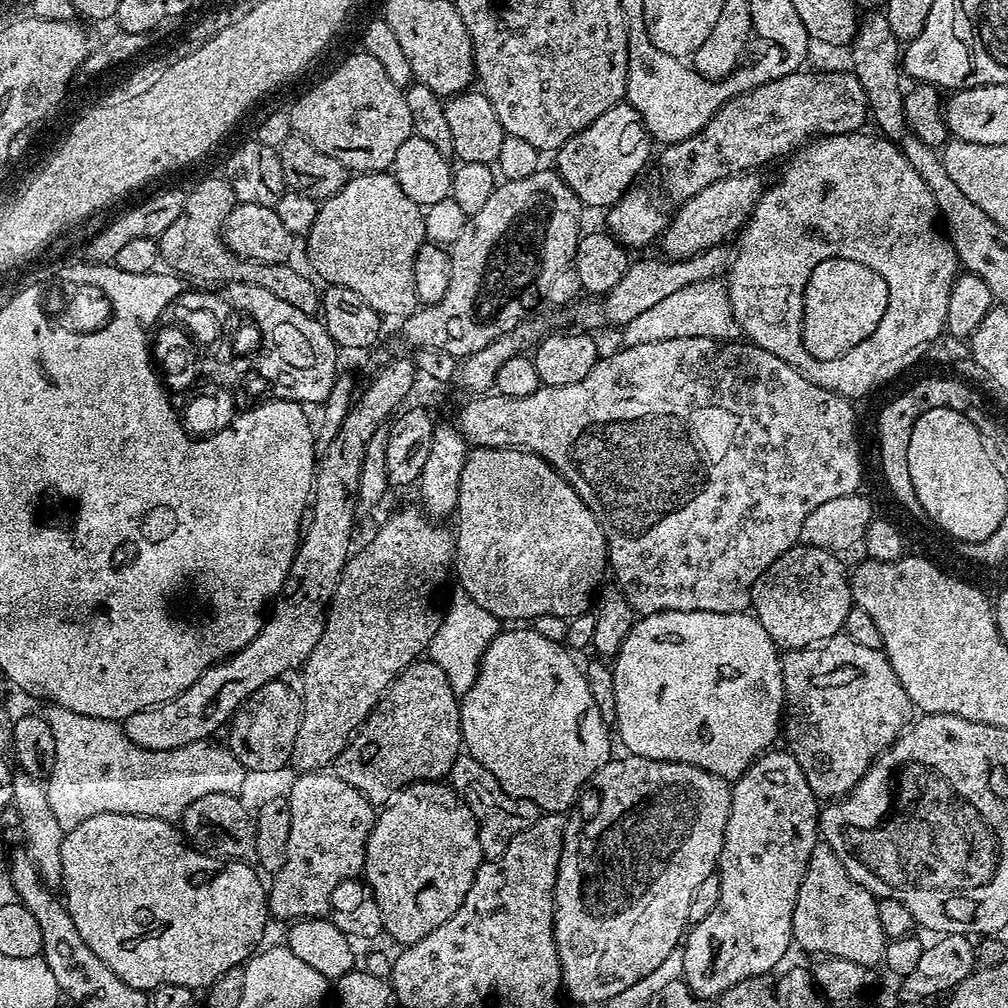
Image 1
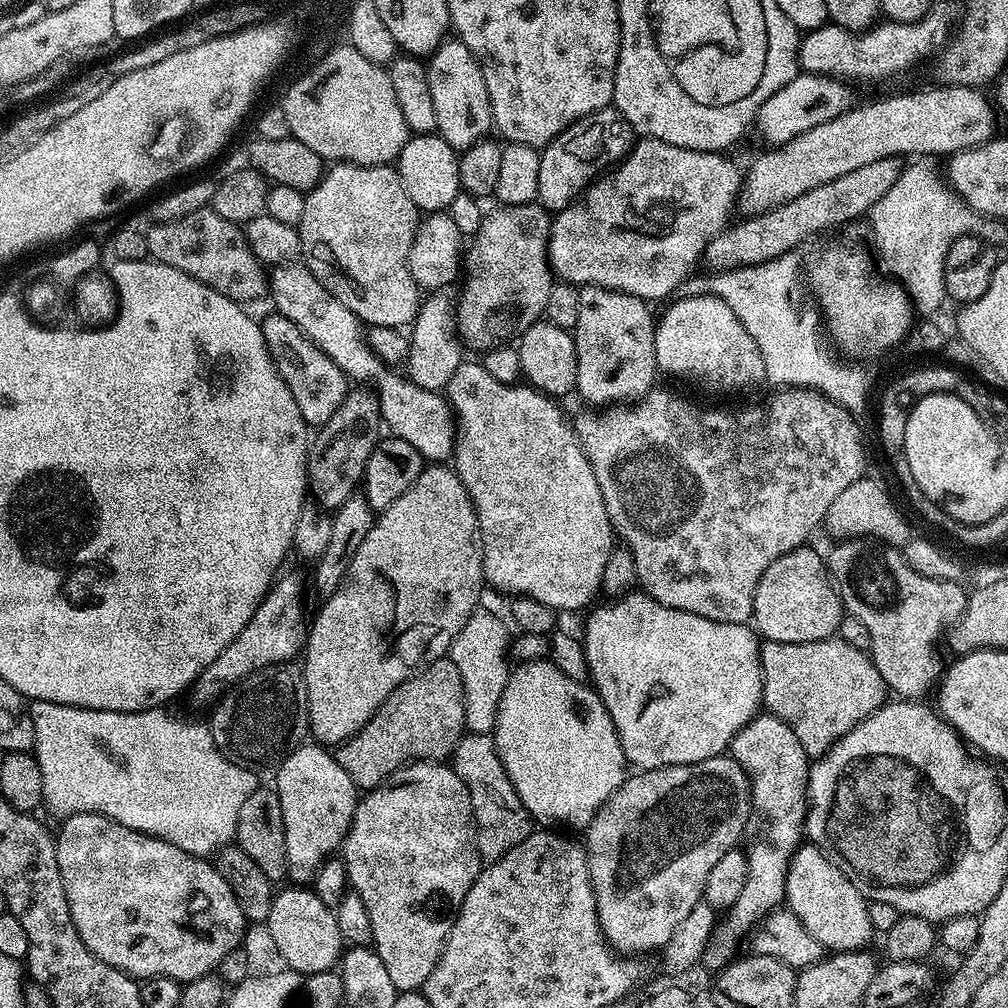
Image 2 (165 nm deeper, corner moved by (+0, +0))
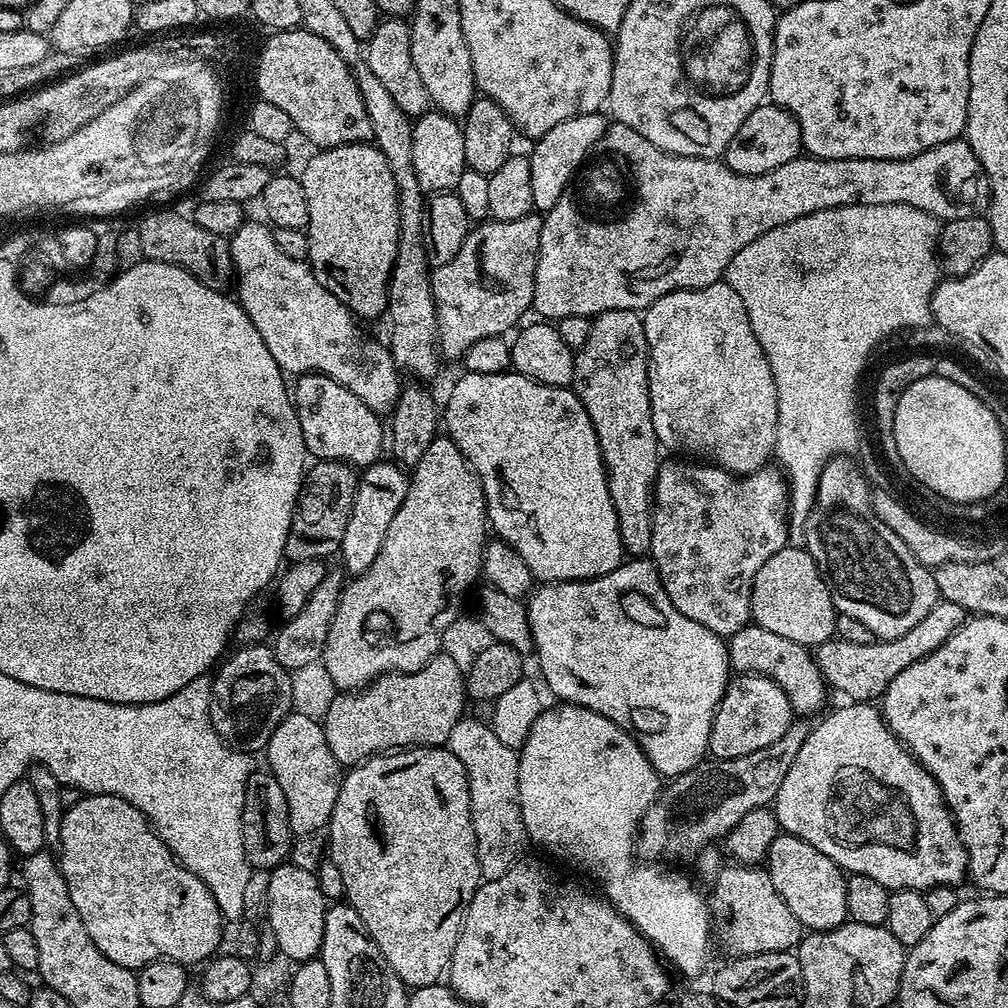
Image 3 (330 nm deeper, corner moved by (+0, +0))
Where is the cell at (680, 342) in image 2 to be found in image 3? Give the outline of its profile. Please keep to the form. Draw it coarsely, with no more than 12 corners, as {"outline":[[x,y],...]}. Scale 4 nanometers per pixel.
{"outline":[[727,282],[643,309],[661,449],[773,459],[778,390]]}

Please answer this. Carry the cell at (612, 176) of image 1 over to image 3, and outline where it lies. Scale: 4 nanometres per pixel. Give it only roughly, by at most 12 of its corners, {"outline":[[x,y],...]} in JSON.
{"outline":[[591,112],[535,141],[532,207],[565,199],[572,175],[603,141],[609,121]]}

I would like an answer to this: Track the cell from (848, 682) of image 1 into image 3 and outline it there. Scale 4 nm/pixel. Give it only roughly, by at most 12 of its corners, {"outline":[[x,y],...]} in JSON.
{"outline":[[750,622],[726,643],[740,674],[772,677],[793,713],[823,706],[805,645]]}

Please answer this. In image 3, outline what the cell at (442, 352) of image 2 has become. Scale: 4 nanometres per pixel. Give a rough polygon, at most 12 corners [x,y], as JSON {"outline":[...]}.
{"outline":[[543,215],[477,223],[431,269],[459,361],[530,312]]}

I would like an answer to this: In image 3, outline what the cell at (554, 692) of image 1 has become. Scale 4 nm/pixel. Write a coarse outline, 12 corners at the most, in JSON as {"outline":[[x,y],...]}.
{"outline":[[545,707],[518,755],[533,845],[577,864],[673,969],[710,904],[638,861],[662,777],[632,733]]}

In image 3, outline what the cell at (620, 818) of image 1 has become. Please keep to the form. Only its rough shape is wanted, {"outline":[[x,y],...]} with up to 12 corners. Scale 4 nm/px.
{"outline":[[809,721],[742,758],[669,779],[638,833],[645,861],[695,861],[769,807]]}

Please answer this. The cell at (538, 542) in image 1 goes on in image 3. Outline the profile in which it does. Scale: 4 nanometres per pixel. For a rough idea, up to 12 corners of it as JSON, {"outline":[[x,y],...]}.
{"outline":[[464,377],[446,434],[537,581],[624,563],[571,387]]}

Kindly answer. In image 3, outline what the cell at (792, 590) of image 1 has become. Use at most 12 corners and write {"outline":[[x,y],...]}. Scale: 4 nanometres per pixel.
{"outline":[[804,548],[758,570],[752,620],[805,646],[836,636],[824,577]]}

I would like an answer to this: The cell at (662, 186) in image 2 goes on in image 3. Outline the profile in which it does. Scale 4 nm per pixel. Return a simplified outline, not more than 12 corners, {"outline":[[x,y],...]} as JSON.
{"outline":[[609,123],[636,205],[544,216],[532,308],[559,322],[717,283],[818,210],[981,215],[967,139],[757,176]]}

